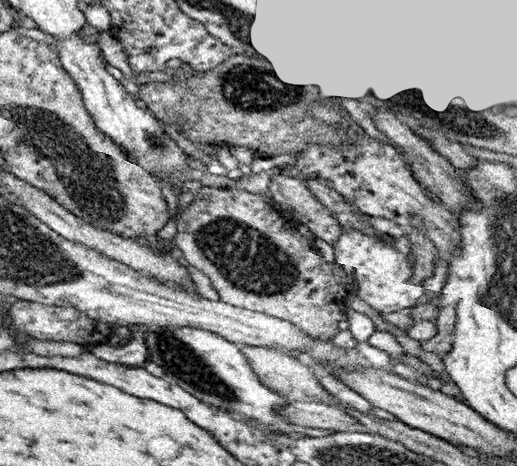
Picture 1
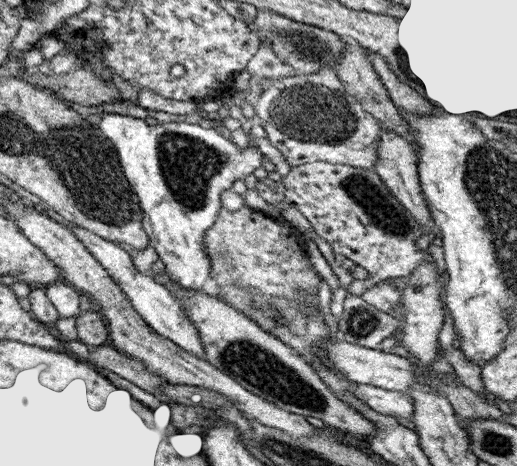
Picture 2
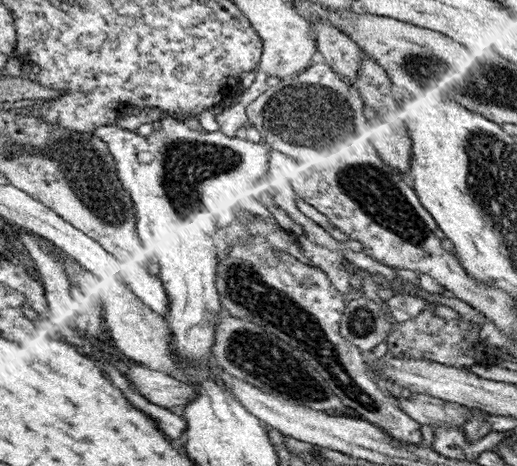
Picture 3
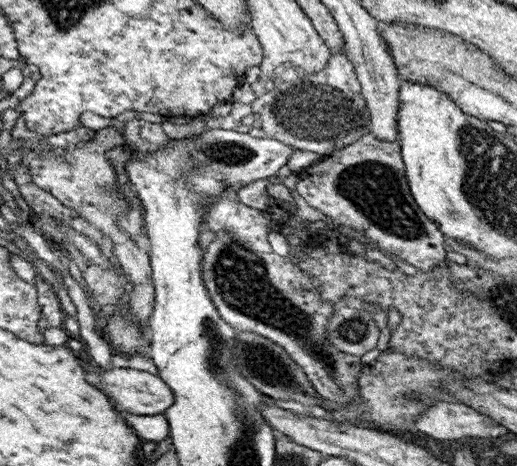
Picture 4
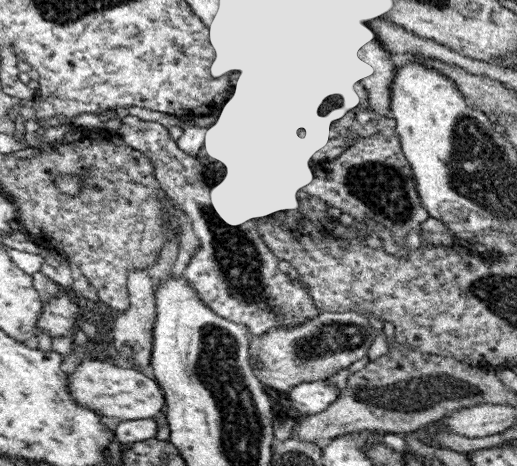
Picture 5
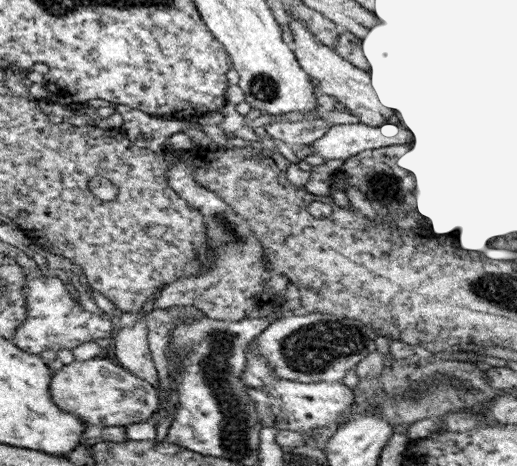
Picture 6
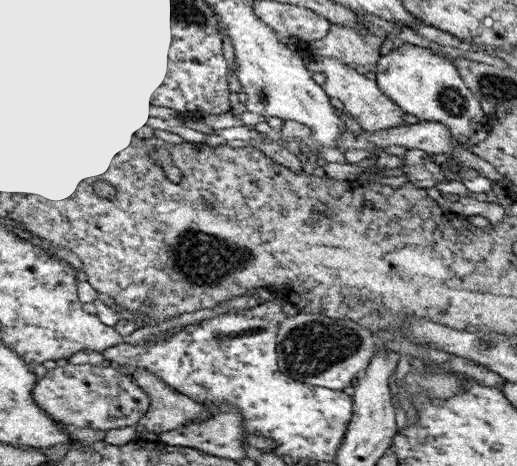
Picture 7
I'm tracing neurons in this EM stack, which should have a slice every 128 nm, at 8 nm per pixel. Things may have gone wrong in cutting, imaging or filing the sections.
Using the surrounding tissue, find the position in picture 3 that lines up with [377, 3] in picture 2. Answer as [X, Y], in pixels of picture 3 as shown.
[373, 6]

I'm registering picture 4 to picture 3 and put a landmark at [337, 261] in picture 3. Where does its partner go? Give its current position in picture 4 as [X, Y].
[333, 264]

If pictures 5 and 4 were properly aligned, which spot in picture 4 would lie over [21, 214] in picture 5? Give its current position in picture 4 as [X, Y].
[21, 214]

